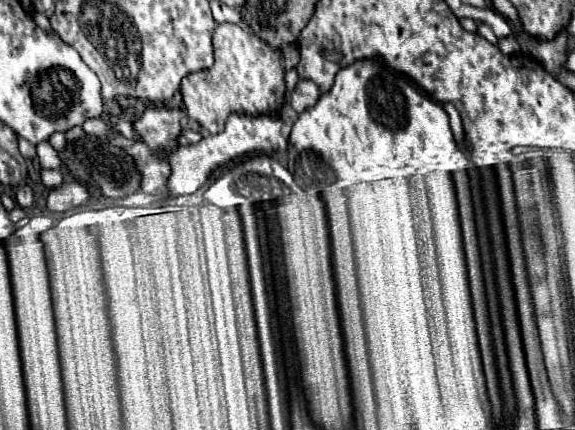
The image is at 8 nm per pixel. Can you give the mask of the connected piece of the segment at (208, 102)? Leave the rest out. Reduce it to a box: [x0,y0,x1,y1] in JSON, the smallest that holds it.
[181,24,285,134]

